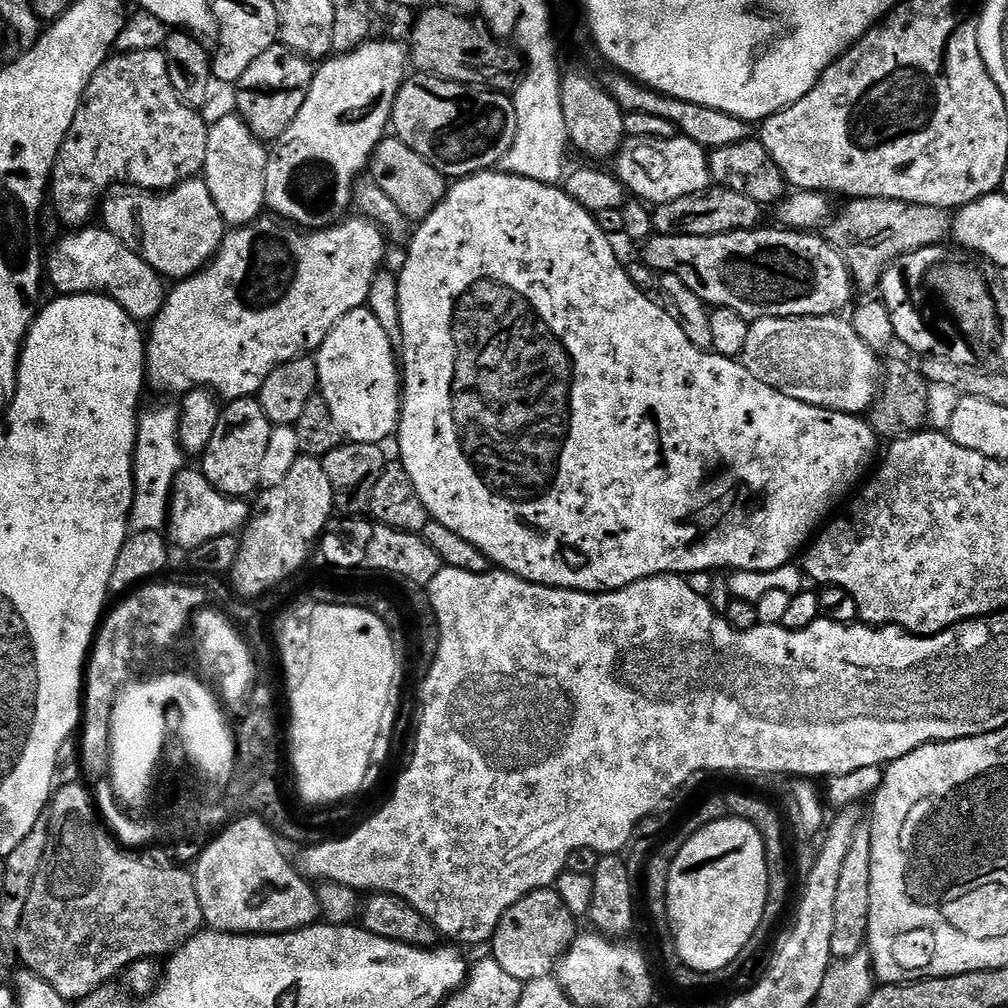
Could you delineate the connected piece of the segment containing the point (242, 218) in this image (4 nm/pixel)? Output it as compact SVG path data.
M233 114L222 118L208 129L208 157L203 179L222 214L225 225L247 226L261 219L266 208L266 172L270 152L259 136L254 135L248 121Z

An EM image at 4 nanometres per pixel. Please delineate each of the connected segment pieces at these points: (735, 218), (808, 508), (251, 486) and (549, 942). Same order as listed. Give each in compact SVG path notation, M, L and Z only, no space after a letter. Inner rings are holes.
M713 186L698 196L674 198L651 209L652 227L661 236L717 236L761 227L765 209L754 198L723 186Z
M485 170L468 174L465 180L451 185L443 202L422 221L420 228L411 237L412 245L408 248L408 257L404 260L404 269L398 272L400 286L401 326L404 335L402 347L402 376L410 380L412 388L405 387L402 392L402 430L412 434L416 444L432 444L436 448L436 466L414 466L408 468L410 480L418 490L431 519L442 522L442 526L450 526L454 534L462 534L466 542L478 546L482 554L486 554L497 569L521 576L532 584L545 584L548 588L571 588L573 592L615 592L618 588L628 588L639 580L648 580L651 576L669 574L689 574L688 572L712 572L715 568L728 568L737 572L769 572L793 563L796 551L813 539L814 533L821 527L820 519L855 486L859 485L860 472L868 467L871 469L872 455L876 452L878 433L867 419L851 412L835 412L829 408L819 408L806 402L798 402L778 389L763 384L757 376L750 374L739 359L730 356L717 356L711 350L694 346L684 333L679 320L667 307L659 308L649 293L641 292L628 276L628 269L616 257L612 244L593 213L588 212L573 196L569 196L563 187L543 184L530 178L514 176L503 170Z
M245 398L225 403L218 430L214 430L214 438L210 438L210 446L202 457L206 479L226 496L251 497L251 492L255 493L261 487L260 475L273 427L259 399Z
M541 890L523 896L518 903L510 906L498 922L490 941L491 959L521 982L535 982L549 979L557 971L558 965L575 942L578 929L577 917L562 902L560 893L555 890Z

